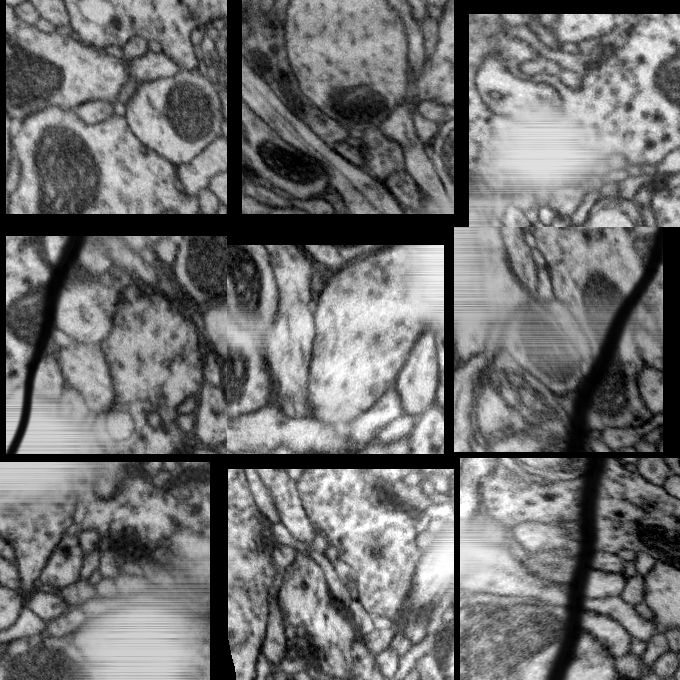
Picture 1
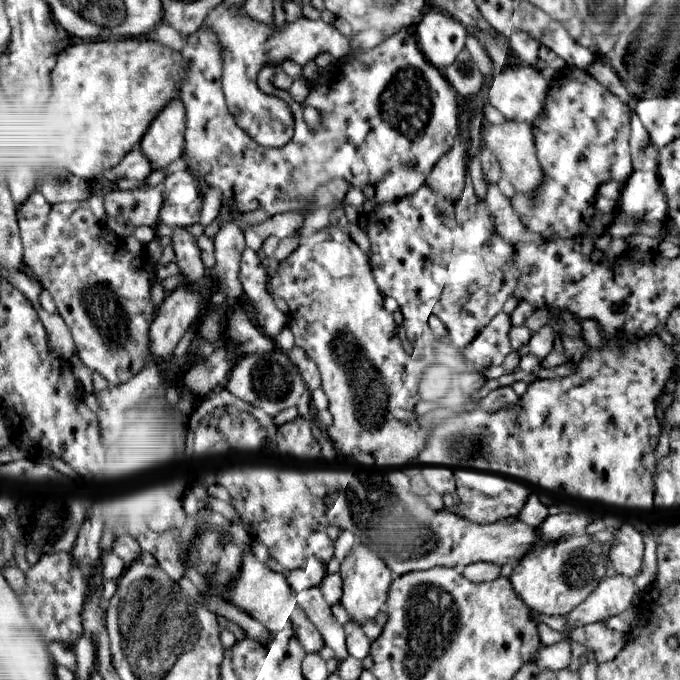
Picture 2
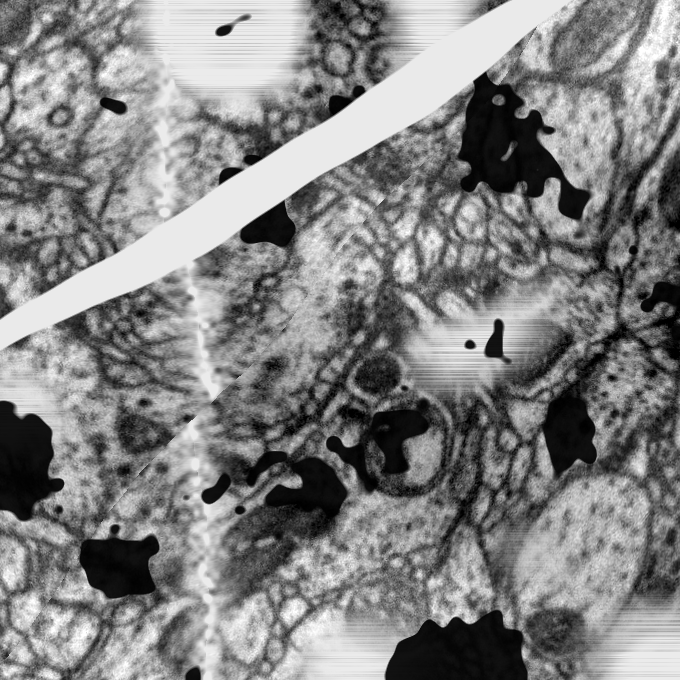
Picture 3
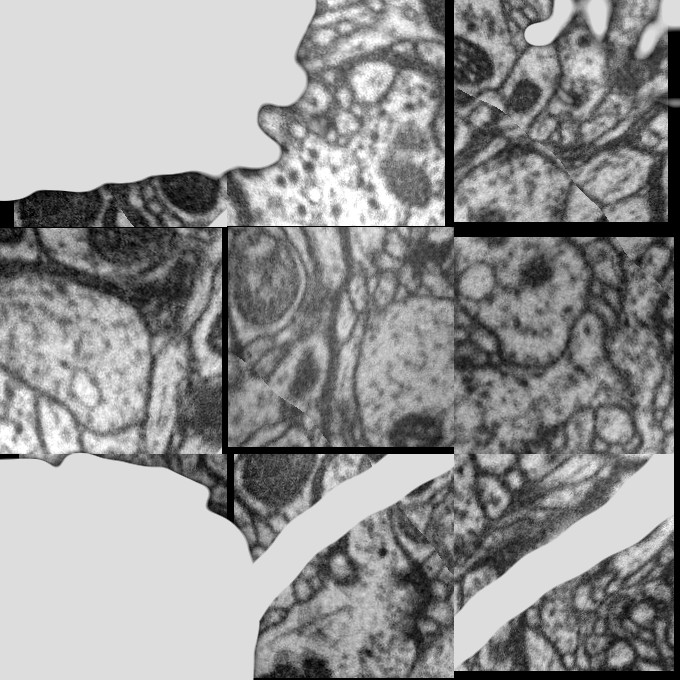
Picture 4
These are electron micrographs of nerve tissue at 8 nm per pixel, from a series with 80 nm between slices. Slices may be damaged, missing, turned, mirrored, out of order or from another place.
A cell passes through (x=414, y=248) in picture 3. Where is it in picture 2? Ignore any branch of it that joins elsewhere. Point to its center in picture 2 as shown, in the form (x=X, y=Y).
(x=253, y=280)

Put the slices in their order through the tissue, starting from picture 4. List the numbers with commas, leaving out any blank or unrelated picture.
4, 1, 2, 3

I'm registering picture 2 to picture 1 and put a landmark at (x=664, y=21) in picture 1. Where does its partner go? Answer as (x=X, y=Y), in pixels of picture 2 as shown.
(x=392, y=46)

